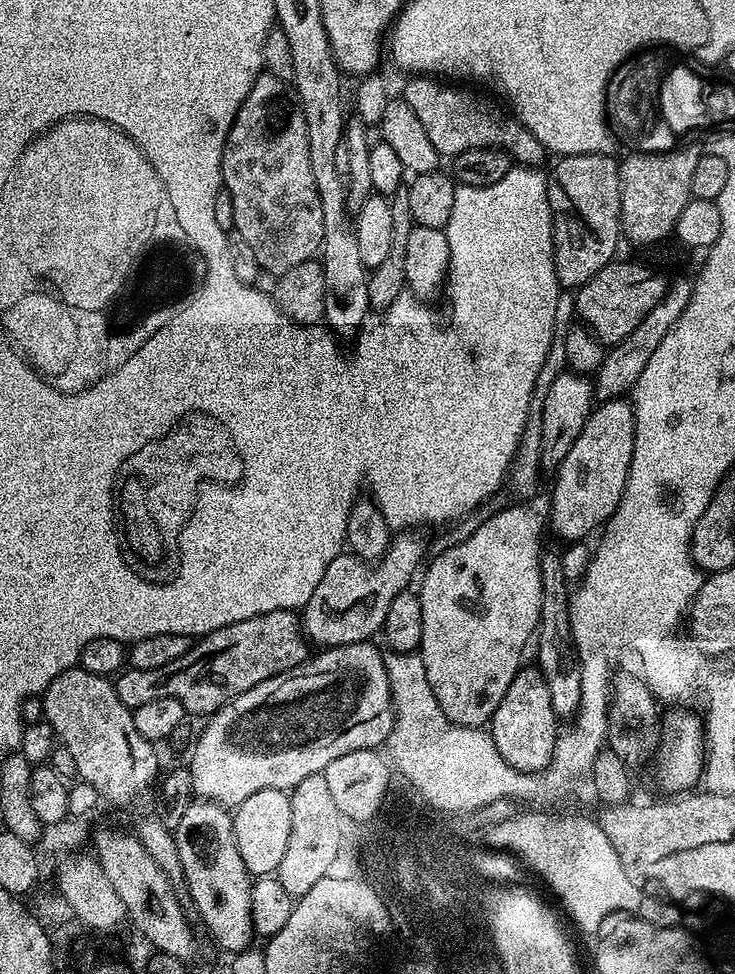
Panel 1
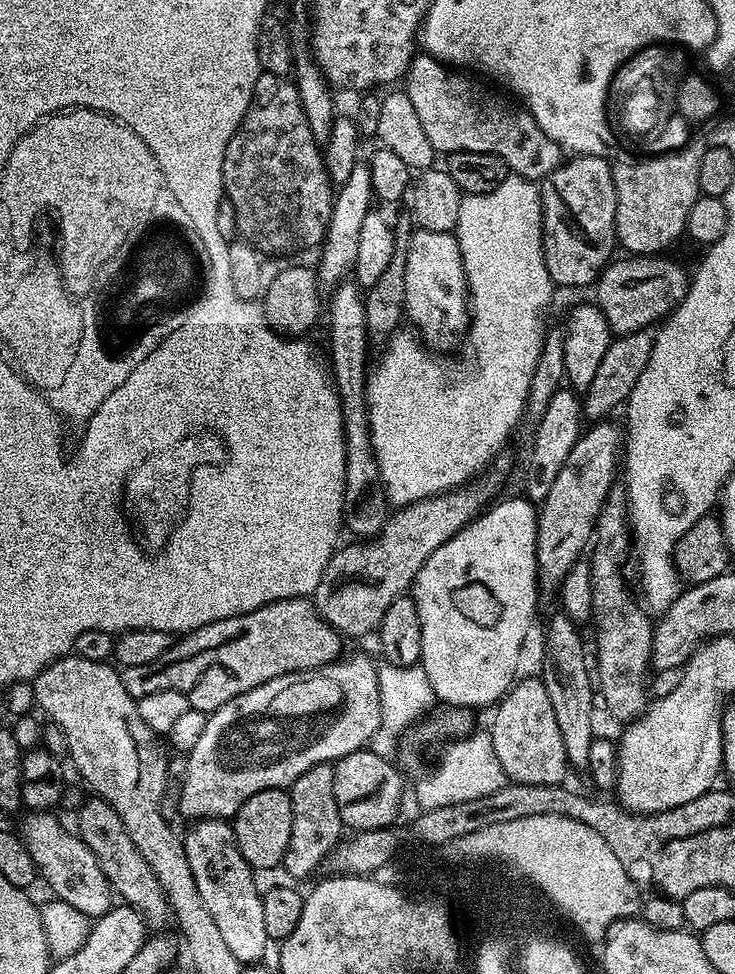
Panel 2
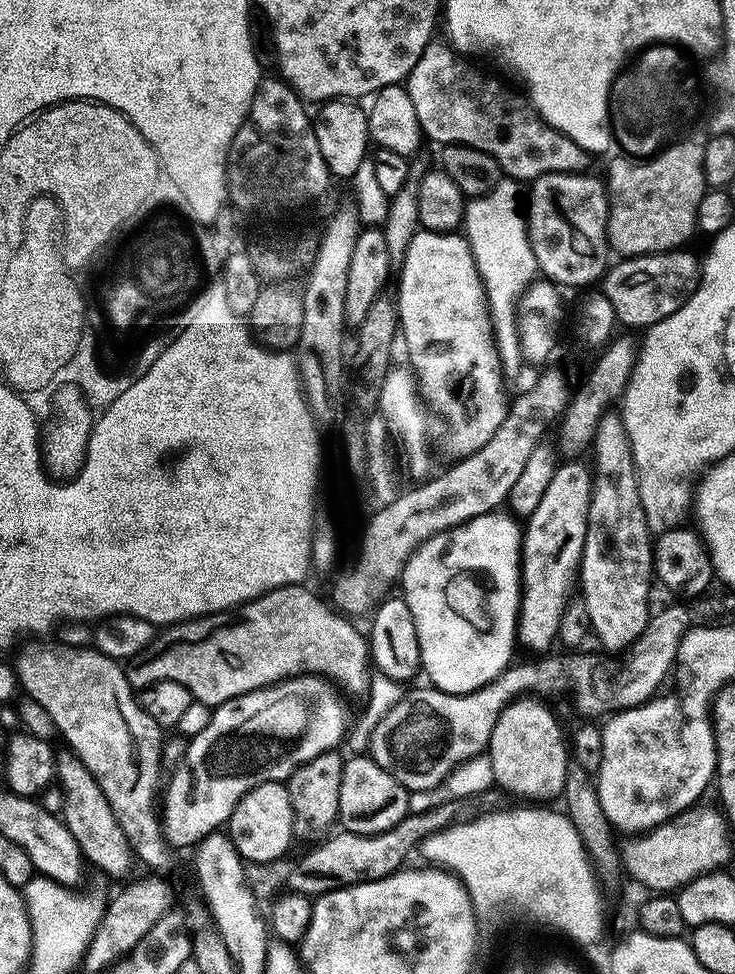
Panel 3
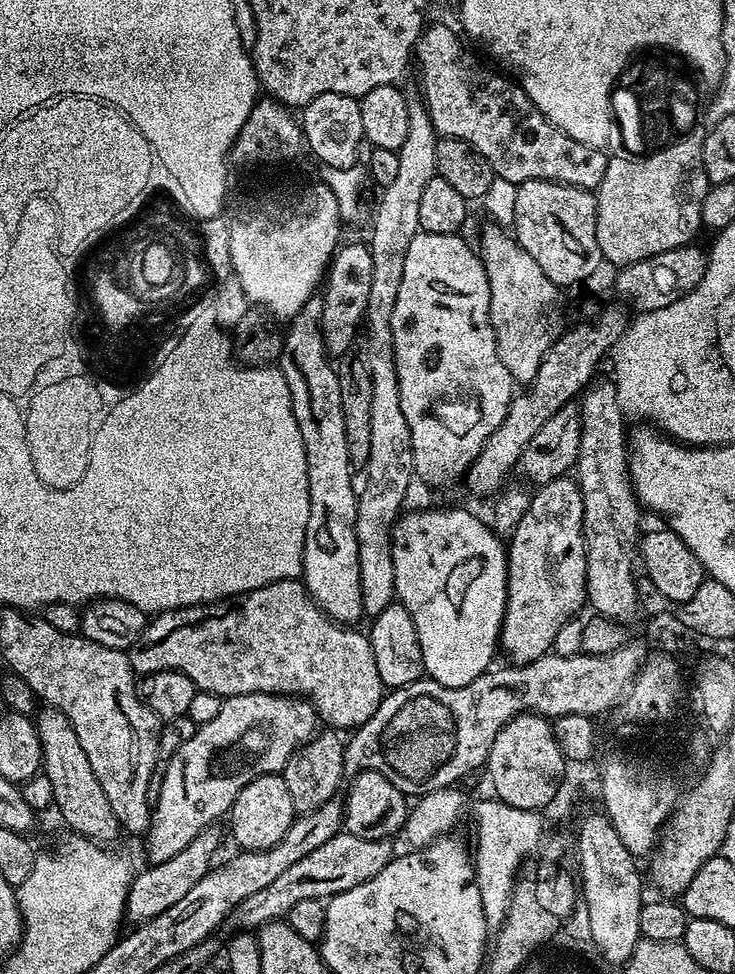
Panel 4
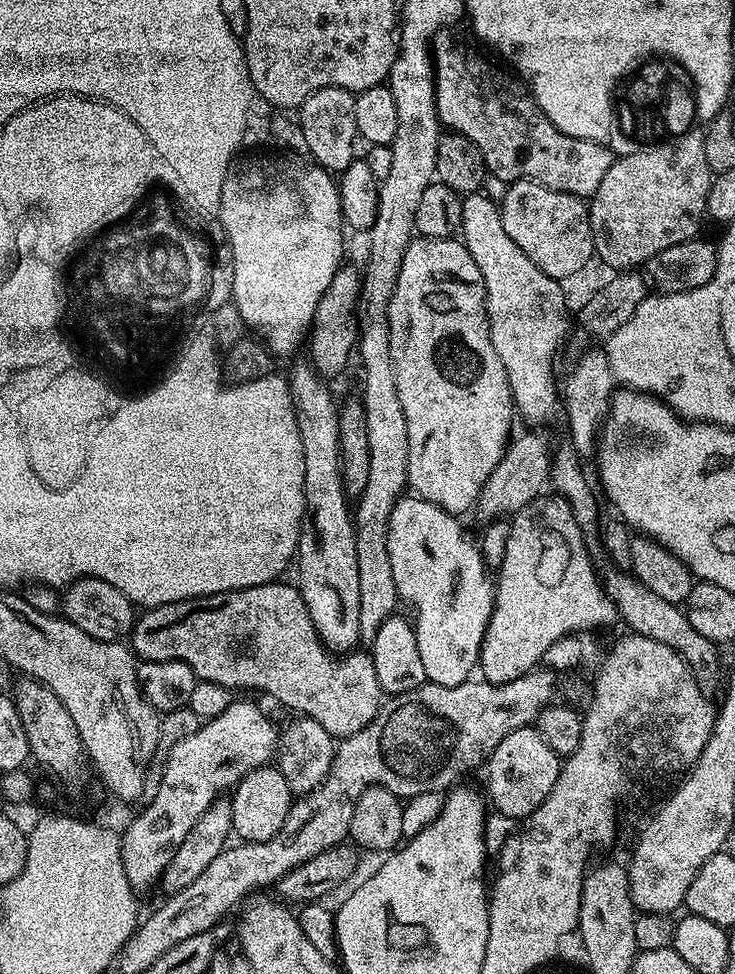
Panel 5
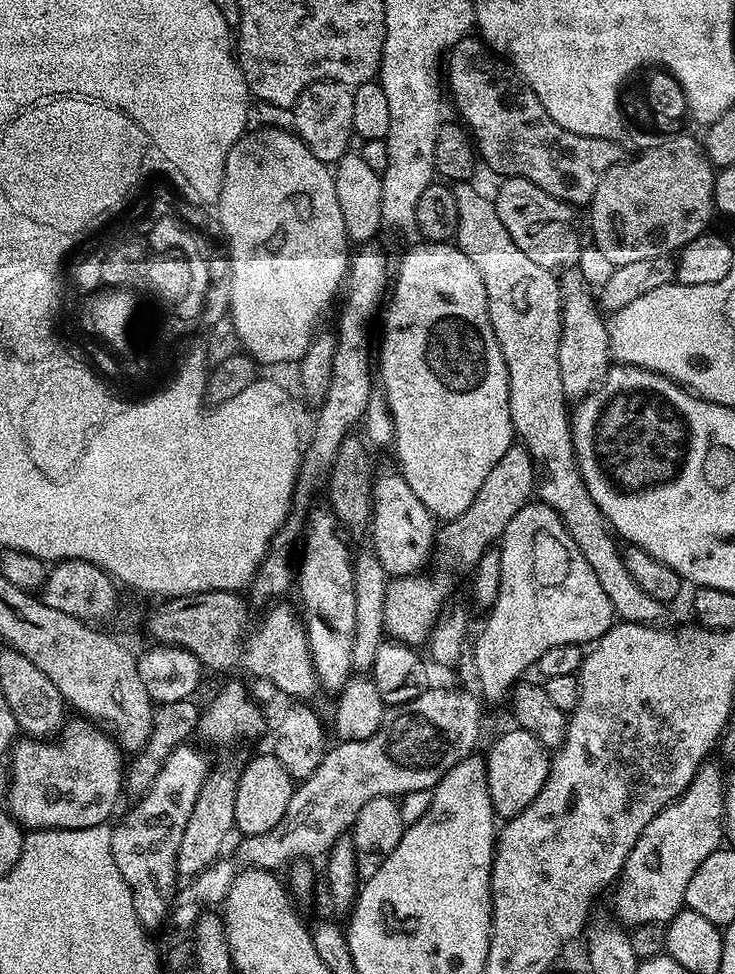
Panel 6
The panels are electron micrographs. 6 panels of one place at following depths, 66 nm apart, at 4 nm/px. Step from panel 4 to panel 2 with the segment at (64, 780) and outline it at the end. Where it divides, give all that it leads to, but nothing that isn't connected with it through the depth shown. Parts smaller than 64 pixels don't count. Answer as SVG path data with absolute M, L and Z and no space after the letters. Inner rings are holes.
M88 798L75 816L79 838L91 850L94 858L98 858L98 866L102 866L102 874L106 874L113 893L123 903L135 908L149 925L155 926L169 919L168 900L160 889L158 878L154 878L154 870L146 866L146 858L138 854L138 846L130 842L130 834L126 834L126 826L122 826L122 818L118 818L115 810L105 800Z

